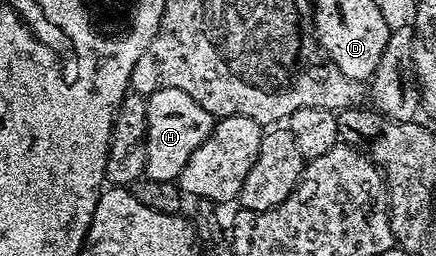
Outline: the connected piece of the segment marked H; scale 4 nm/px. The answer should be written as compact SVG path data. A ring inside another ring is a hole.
M160 88L149 94L146 103L148 104L148 132L146 133L145 177L165 182L175 181L180 176L184 164L188 164L192 152L196 152L196 148L200 148L200 144L208 140L208 136L214 130L216 119L213 114L204 112L204 108L200 108L200 104L196 104L196 100L188 96L188 92L180 92L180 88Z

